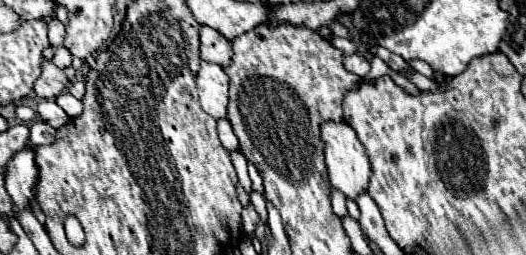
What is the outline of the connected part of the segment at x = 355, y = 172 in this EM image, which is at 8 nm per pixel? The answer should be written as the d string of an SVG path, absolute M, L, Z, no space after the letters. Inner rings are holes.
M324 122L320 126L320 134L324 142L324 162L328 168L330 186L354 200L364 188L368 188L368 178L370 178L370 162L364 146L360 144L356 132L346 122Z

